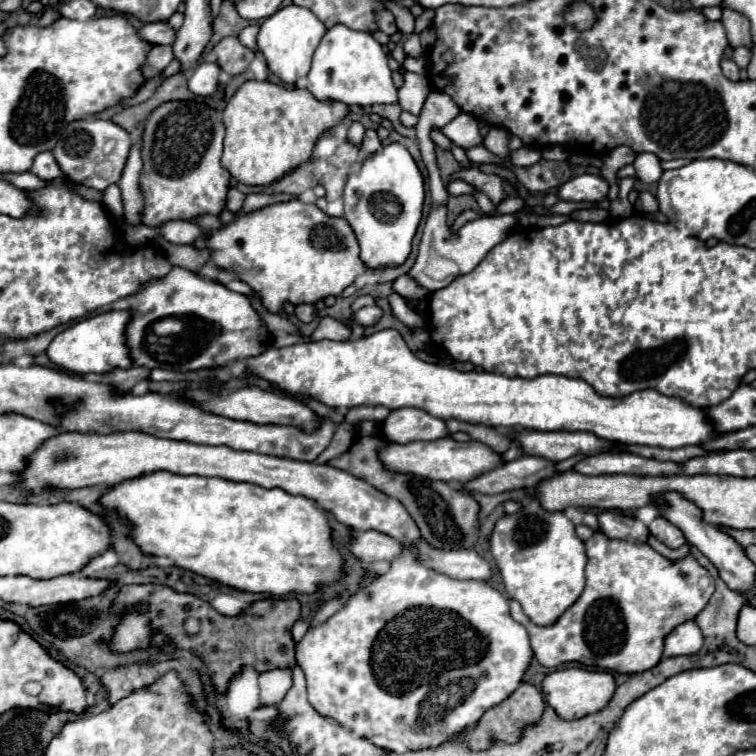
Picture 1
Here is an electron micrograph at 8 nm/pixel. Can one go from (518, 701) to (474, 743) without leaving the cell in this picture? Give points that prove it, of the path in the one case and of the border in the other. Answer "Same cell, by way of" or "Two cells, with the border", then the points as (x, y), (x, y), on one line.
Same cell, by way of (496, 719)

